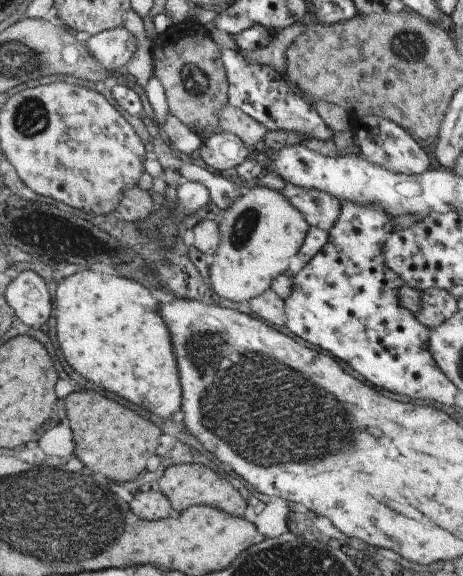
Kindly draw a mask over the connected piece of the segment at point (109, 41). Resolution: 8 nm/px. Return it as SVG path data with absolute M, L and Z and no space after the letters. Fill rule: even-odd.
M124 25L93 35L85 44L107 70L123 71L138 49L139 36L132 35Z

